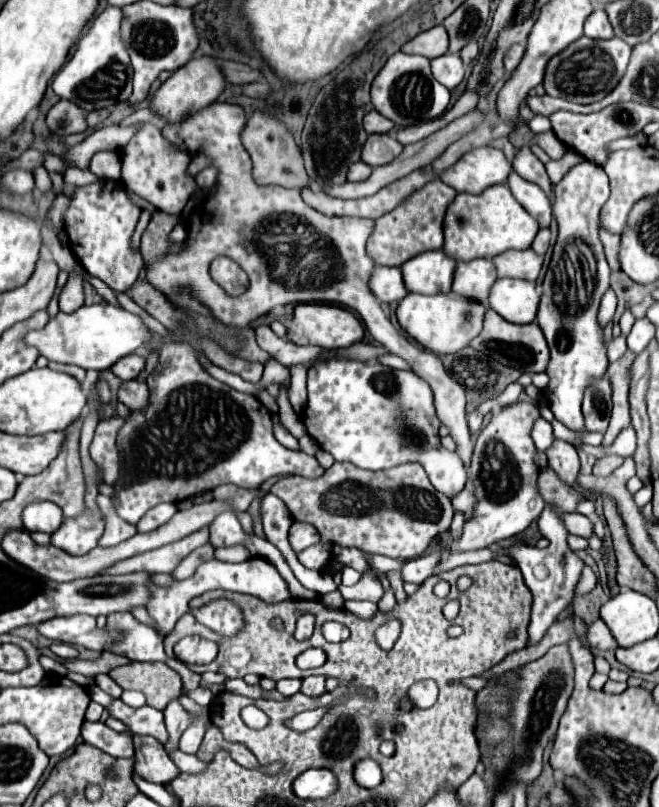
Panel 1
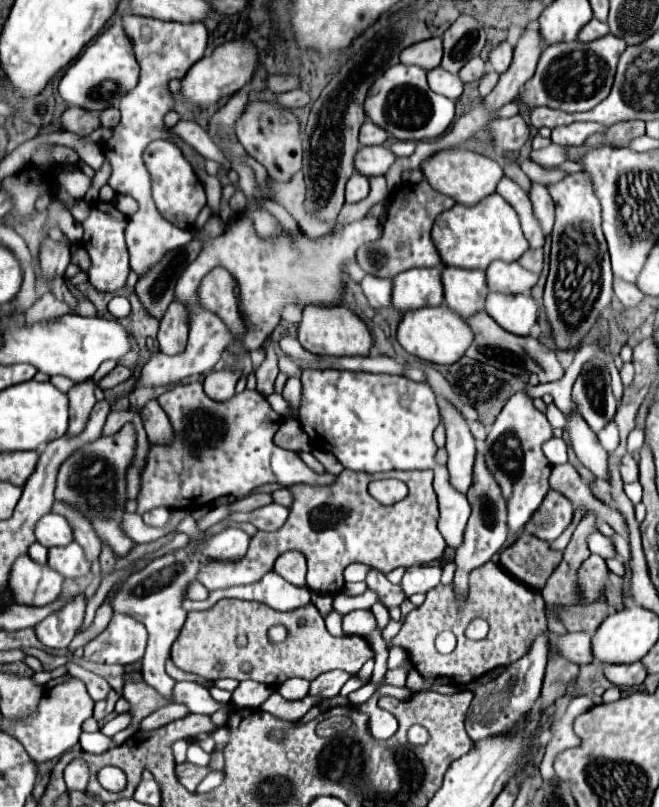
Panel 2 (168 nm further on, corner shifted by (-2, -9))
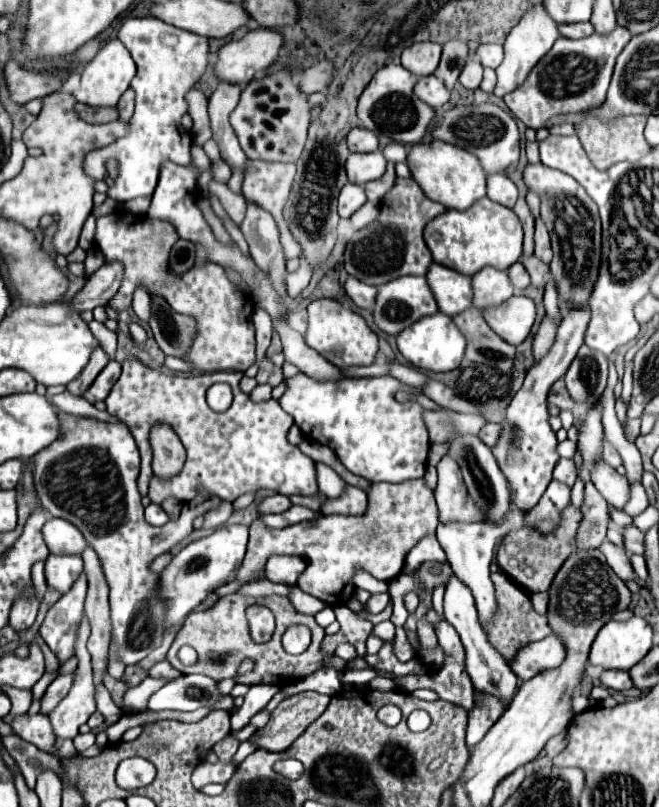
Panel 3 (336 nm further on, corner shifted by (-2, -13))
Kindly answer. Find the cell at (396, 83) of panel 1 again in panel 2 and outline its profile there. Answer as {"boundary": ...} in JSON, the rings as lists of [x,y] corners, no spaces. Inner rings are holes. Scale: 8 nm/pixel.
{"boundary":[[[393,65],[371,87],[365,99],[365,115],[395,139],[401,141],[427,141],[437,139],[447,131],[455,115],[455,103],[437,95],[427,85],[427,71],[421,67]]]}

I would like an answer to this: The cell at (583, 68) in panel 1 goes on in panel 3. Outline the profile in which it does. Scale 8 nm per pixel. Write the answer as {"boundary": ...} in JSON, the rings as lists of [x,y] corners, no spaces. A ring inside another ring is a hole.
{"boundary":[[[617,27],[607,35],[595,33],[587,39],[559,37],[551,51],[535,65],[531,77],[527,77],[527,83],[515,89],[515,93],[505,95],[503,101],[511,113],[531,129],[541,129],[551,115],[591,111],[603,105],[615,59],[629,43],[629,39],[631,33],[623,27]]]}

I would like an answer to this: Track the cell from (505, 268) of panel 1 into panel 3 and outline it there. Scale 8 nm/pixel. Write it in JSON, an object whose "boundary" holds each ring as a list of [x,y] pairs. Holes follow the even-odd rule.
{"boundary":[[[485,267],[473,277],[473,305],[479,309],[505,303],[513,295],[515,295],[515,287],[507,271]]]}

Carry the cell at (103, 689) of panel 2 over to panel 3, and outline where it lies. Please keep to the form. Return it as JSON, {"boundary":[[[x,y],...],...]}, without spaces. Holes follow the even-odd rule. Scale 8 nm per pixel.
{"boundary":[[[97,685],[97,687],[95,687],[95,703],[97,703],[97,709],[105,715],[105,721],[107,721],[109,725],[113,725],[113,723],[119,721],[121,709],[113,703],[113,699],[111,699],[109,691],[105,689],[105,685]]]}

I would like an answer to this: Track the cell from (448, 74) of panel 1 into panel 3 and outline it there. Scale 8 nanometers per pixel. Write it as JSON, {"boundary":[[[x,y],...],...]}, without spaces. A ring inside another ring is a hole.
{"boundary":[[[435,75],[421,77],[419,83],[415,85],[415,95],[419,95],[419,99],[423,99],[425,103],[429,103],[435,109],[443,107],[451,99],[451,91]]]}

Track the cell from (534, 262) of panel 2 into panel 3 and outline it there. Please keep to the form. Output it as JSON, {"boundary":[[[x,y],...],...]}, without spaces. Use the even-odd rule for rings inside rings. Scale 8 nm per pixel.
{"boundary":[[[517,261],[515,265],[509,267],[509,275],[511,275],[511,281],[515,283],[515,289],[517,289],[517,291],[523,291],[525,287],[531,285],[531,277],[529,277],[529,273],[527,273],[527,269],[523,267],[521,261]]]}

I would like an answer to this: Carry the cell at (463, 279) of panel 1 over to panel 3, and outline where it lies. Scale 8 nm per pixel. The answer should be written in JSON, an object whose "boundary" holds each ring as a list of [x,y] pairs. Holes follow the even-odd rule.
{"boundary":[[[433,263],[429,267],[427,281],[431,283],[431,291],[435,291],[439,311],[455,317],[473,305],[471,277]]]}

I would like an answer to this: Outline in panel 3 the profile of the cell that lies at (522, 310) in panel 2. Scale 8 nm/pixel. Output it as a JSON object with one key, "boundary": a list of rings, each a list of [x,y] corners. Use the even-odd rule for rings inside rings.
{"boundary":[[[515,295],[497,307],[487,307],[483,313],[489,327],[511,345],[519,345],[527,339],[535,315],[535,303],[525,295]]]}

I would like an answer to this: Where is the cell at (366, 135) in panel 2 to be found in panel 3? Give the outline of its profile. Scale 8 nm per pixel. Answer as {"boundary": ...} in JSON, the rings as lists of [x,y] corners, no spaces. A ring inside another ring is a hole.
{"boundary":[[[357,127],[357,129],[349,131],[347,143],[349,143],[349,151],[369,153],[369,151],[377,151],[377,147],[379,147],[379,137],[377,137],[377,133],[371,133],[369,129]]]}

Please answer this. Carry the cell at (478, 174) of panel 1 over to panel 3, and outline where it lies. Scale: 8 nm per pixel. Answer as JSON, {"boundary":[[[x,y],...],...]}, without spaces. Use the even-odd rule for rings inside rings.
{"boundary":[[[431,141],[431,143],[413,145],[407,155],[407,163],[409,163],[413,179],[419,185],[423,185],[423,193],[431,201],[443,203],[447,209],[465,211],[475,201],[479,201],[481,197],[487,195],[487,175],[481,167],[479,159],[457,145],[451,145],[445,141]]]}

